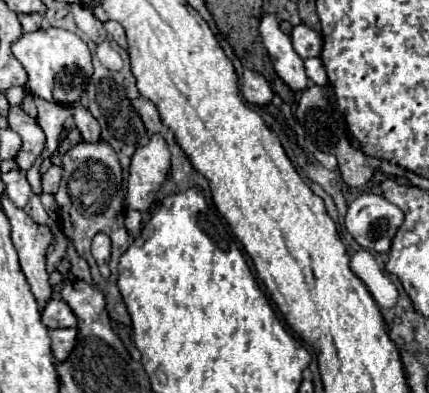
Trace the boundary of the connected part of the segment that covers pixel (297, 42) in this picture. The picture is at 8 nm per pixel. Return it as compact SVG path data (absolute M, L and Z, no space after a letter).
M300 24L292 30L292 46L306 60L306 58L312 58L312 56L320 56L322 38L320 38L318 32L308 28L306 24Z

